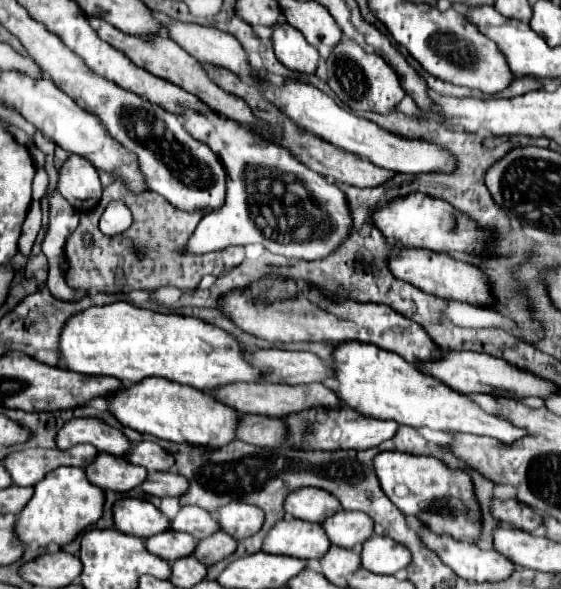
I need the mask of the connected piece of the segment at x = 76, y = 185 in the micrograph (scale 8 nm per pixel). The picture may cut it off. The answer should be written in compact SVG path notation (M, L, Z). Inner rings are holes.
M71 154L61 168L57 190L75 210L91 210L101 198L101 182L97 168L83 156Z

